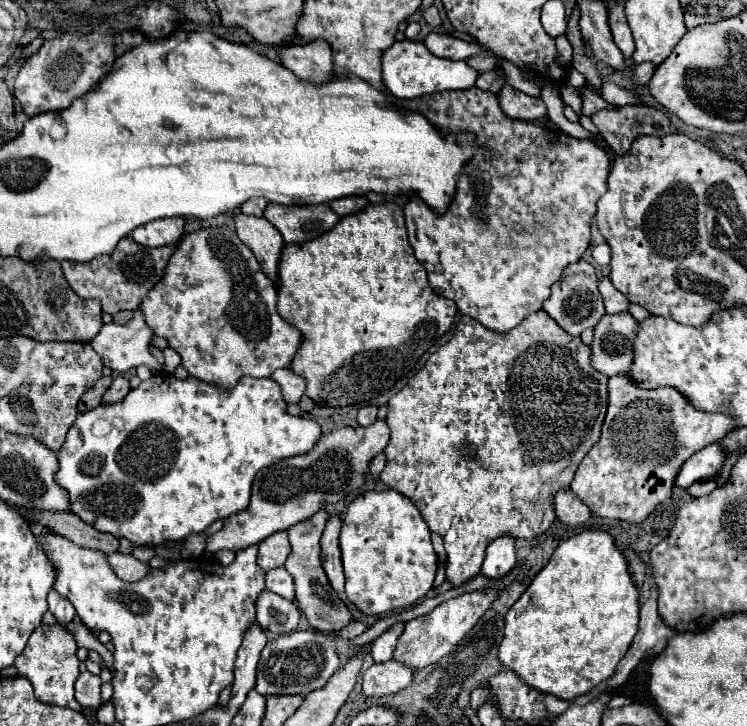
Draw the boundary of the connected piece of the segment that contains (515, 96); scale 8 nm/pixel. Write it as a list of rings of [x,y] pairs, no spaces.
[[[510,85],[502,87],[502,91],[498,93],[500,99],[500,107],[504,113],[508,113],[508,117],[516,117],[522,121],[536,121],[536,119],[544,119],[548,113],[548,107],[544,105],[542,99],[538,97],[530,97]]]

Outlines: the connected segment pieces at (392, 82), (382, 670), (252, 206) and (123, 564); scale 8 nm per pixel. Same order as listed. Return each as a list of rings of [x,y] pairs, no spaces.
[[[396,41],[382,55],[382,81],[386,89],[398,99],[416,99],[422,95],[450,91],[450,89],[470,89],[474,87],[478,73],[468,67],[466,61],[452,61],[432,55],[422,41]]]
[[[386,661],[382,665],[372,665],[362,675],[362,693],[366,697],[384,697],[388,693],[398,693],[410,685],[414,671],[396,661]]]
[[[250,199],[250,201],[246,201],[244,205],[242,205],[242,211],[246,213],[246,215],[262,215],[264,213],[264,209],[266,209],[266,205],[268,205],[268,201],[264,201],[264,199]]]
[[[112,553],[112,555],[108,555],[108,565],[112,567],[112,571],[122,581],[130,581],[130,583],[142,579],[150,571],[148,563],[140,563],[132,555],[124,555],[124,553]]]

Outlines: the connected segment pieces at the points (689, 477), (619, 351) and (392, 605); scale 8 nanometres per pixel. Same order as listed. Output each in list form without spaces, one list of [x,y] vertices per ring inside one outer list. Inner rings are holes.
[[[712,443],[704,449],[700,449],[696,455],[692,455],[682,465],[682,469],[676,477],[676,485],[686,489],[696,481],[714,479],[716,475],[720,475],[720,469],[724,469],[726,459],[728,459],[728,455],[724,453],[724,449],[720,449],[720,443]]]
[[[618,313],[618,315],[604,315],[598,325],[594,327],[594,341],[592,341],[592,365],[602,371],[612,375],[624,375],[632,367],[632,343],[636,341],[636,333],[640,329],[640,323],[628,313]]]
[[[394,489],[364,491],[342,517],[340,549],[348,599],[366,615],[406,609],[432,589],[438,557],[432,549],[430,529],[408,497]]]

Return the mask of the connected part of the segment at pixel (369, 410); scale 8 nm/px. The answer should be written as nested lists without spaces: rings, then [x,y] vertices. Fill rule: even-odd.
[[[366,405],[366,407],[360,407],[360,411],[358,411],[358,423],[364,427],[364,425],[368,425],[368,423],[374,423],[376,421],[376,407],[374,405]]]

